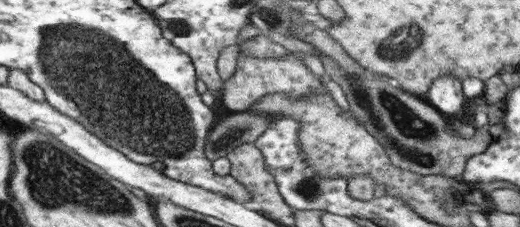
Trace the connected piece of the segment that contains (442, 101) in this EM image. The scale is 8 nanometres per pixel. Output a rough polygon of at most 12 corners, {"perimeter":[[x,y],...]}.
{"perimeter":[[455,76],[433,78],[429,103],[453,116],[465,101]]}

